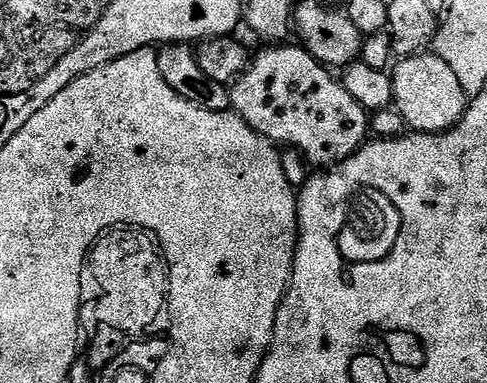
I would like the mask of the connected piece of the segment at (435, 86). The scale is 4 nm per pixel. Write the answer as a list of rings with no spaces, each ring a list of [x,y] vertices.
[[[423,53],[421,55],[408,55],[397,60],[398,68],[392,71],[394,84],[393,106],[398,107],[402,119],[407,123],[409,130],[424,135],[438,135],[442,131],[451,131],[461,121],[468,106],[468,96],[464,85],[456,78],[456,73],[439,55]]]

